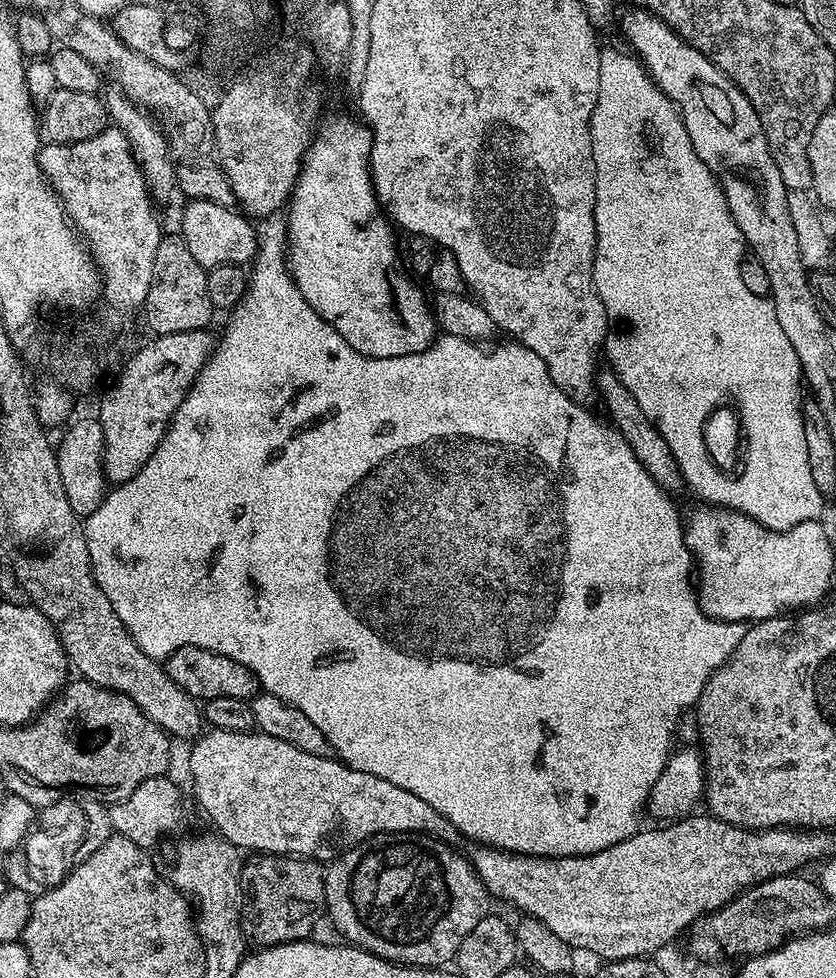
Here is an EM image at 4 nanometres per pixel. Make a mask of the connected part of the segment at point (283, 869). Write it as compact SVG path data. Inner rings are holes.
M256 854L252 861L240 869L242 890L242 914L240 924L245 937L253 945L269 948L295 940L306 940L325 915L324 874L325 869L315 860L299 856L274 856Z

